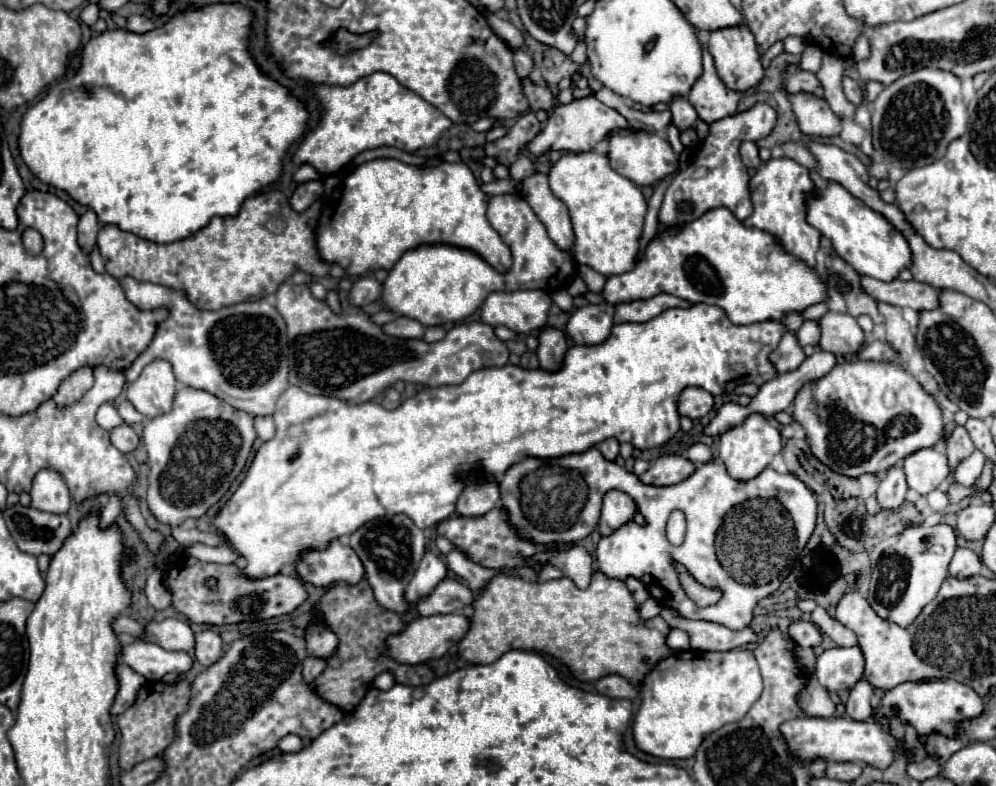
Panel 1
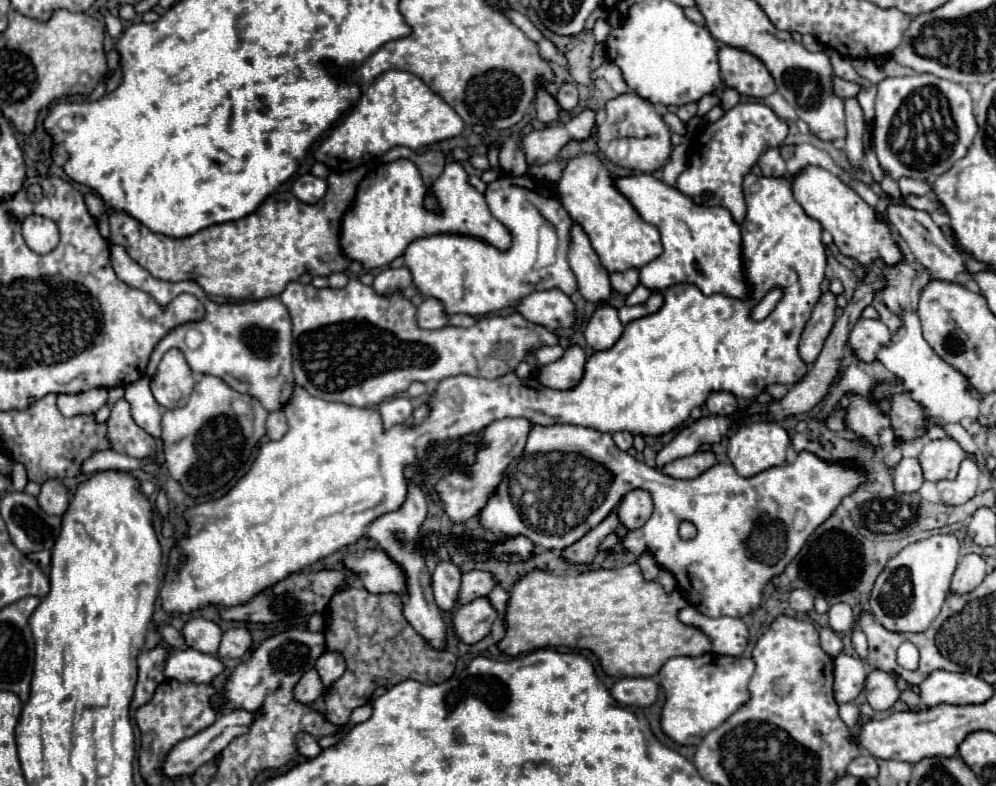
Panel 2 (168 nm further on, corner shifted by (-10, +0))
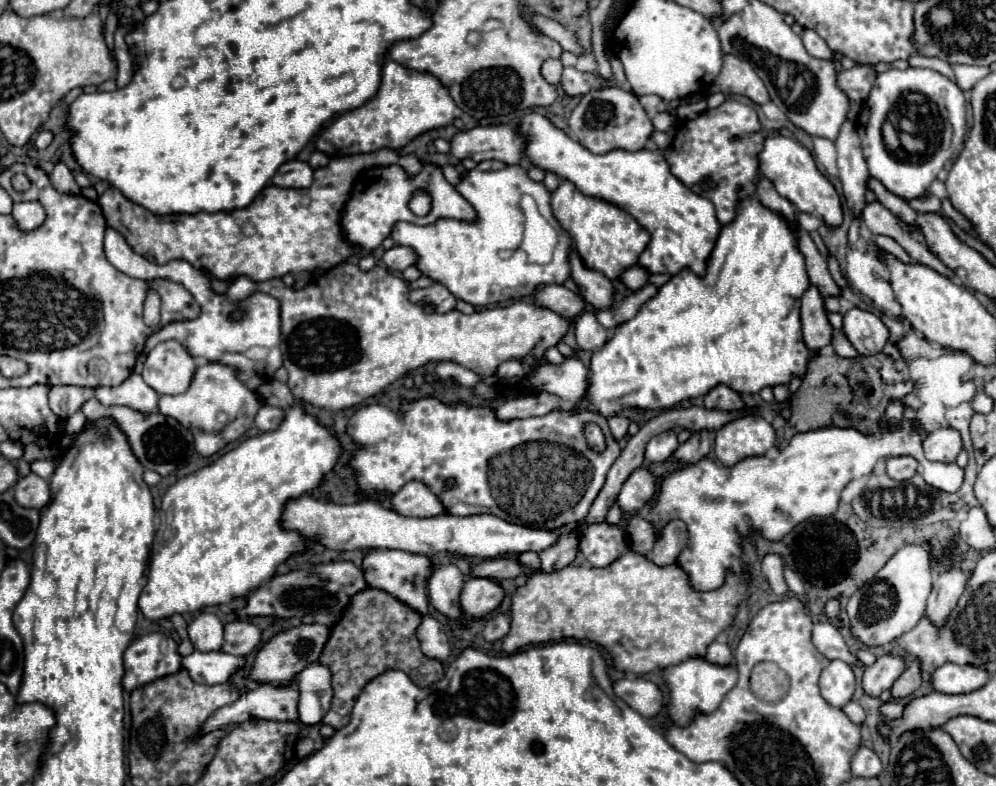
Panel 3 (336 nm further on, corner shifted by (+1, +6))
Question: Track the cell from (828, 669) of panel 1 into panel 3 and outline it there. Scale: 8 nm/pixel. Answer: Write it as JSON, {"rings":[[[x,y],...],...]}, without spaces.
{"rings":[[[832,660],[822,676],[820,676],[820,692],[824,700],[836,708],[842,708],[854,694],[856,688],[856,678],[844,660]]]}

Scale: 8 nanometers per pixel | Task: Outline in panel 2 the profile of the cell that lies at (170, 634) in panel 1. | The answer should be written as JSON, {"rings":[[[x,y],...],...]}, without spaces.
{"rings":[[[193,618],[183,626],[183,636],[189,648],[199,650],[203,654],[217,654],[223,630],[205,618]]]}

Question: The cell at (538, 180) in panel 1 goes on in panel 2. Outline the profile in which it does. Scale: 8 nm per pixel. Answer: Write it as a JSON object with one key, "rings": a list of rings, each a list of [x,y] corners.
{"rings":[[[579,224],[571,228],[571,246],[569,246],[569,264],[579,282],[579,292],[587,302],[603,304],[611,296],[609,272],[601,266],[599,256],[591,248],[587,234]]]}

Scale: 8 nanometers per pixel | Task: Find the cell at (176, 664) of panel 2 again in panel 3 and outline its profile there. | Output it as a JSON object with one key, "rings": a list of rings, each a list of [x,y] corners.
{"rings":[[[198,652],[182,658],[182,668],[188,670],[190,678],[198,684],[224,684],[228,678],[244,666],[244,658],[226,652]]]}

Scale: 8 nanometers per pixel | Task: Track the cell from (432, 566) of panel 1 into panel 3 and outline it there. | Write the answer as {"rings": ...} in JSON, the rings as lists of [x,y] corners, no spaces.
{"rings":[[[436,566],[428,576],[430,604],[448,618],[462,618],[458,604],[460,590],[464,586],[464,574],[454,566]]]}

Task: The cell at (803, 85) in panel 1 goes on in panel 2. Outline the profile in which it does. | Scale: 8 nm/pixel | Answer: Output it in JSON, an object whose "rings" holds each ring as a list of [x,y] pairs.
{"rings":[[[833,78],[833,90],[839,98],[847,100],[847,98],[855,98],[861,92],[861,86],[857,82],[849,82],[849,80],[841,80],[841,78]]]}

